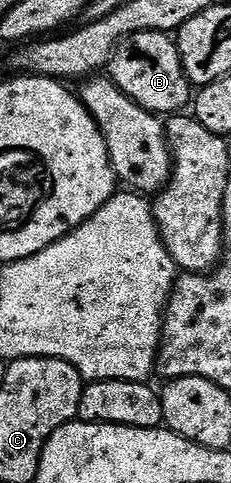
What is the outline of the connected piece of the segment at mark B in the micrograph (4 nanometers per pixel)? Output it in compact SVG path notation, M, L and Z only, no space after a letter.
M139 32L127 36L116 45L116 51L108 62L107 75L138 106L157 114L180 114L189 107L194 96L193 85L184 73L182 58L175 39L166 32Z

